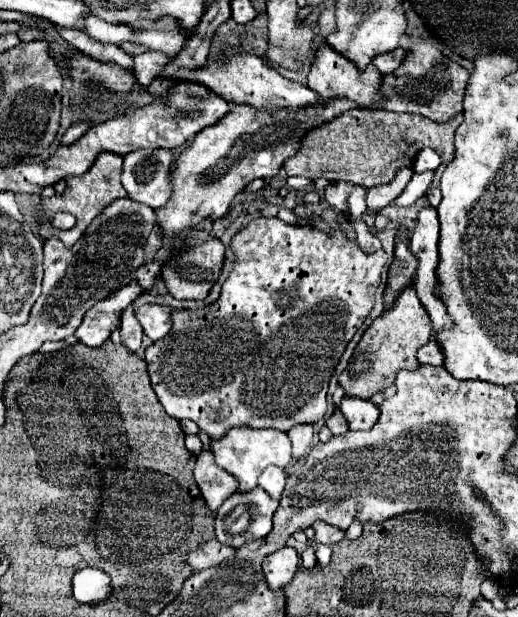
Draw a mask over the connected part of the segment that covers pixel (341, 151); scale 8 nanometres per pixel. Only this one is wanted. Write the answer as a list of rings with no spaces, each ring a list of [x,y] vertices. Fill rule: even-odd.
[[[352,108],[330,122],[312,128],[296,152],[296,156],[284,162],[288,176],[306,178],[326,178],[330,182],[352,182],[366,188],[388,184],[400,166],[412,166],[416,154],[422,148],[434,148],[444,164],[454,158],[454,132],[462,124],[464,116],[456,114],[444,124],[436,124],[420,114],[396,114],[388,110],[366,112],[362,108]]]

